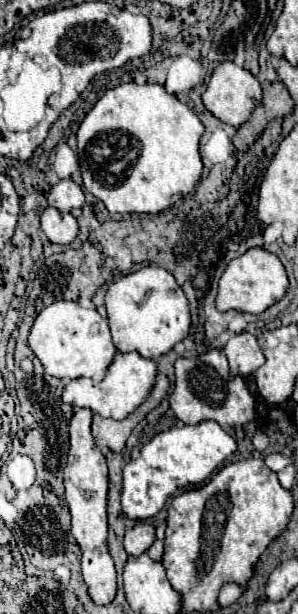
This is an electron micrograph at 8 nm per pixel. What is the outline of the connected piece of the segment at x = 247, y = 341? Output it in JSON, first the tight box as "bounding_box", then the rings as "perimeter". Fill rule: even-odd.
{"bounding_box":[222,333,264,377],"perimeter":[[[252,333],[234,335],[222,351],[228,357],[232,377],[246,377],[254,373],[260,365],[264,365],[264,353]]]}

